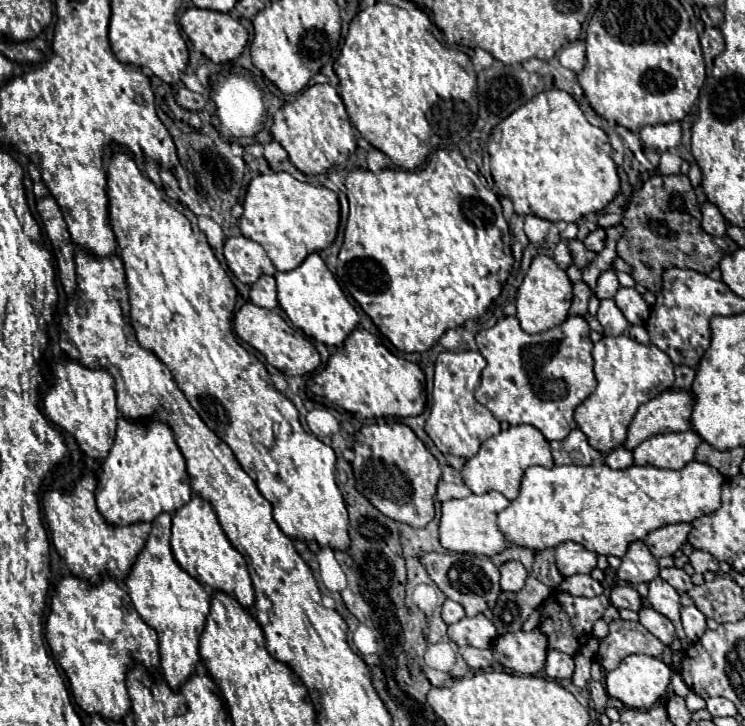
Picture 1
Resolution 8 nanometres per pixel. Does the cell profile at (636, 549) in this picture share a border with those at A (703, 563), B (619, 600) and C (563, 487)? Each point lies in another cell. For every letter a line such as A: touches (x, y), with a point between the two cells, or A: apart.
A: apart
B: touches (627, 583)
C: touches (629, 544)

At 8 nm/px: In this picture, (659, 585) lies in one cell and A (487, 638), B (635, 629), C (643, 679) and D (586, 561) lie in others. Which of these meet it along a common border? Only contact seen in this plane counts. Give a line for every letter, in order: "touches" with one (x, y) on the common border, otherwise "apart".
A: apart
B: apart
C: apart
D: apart

